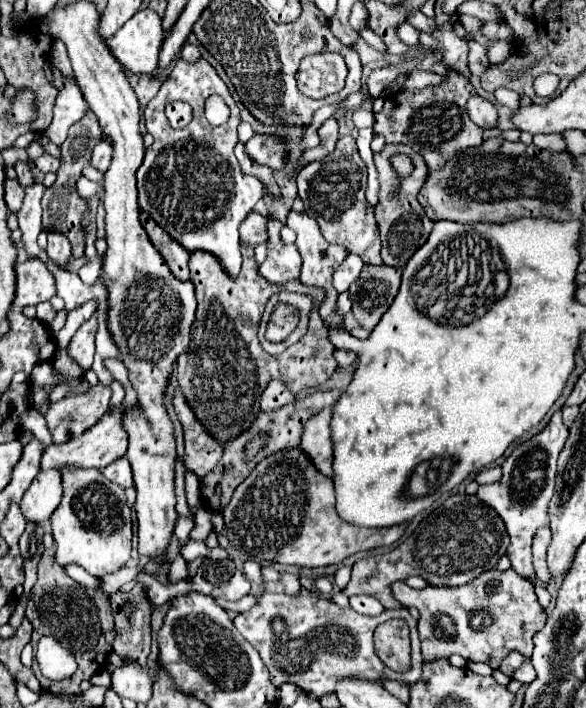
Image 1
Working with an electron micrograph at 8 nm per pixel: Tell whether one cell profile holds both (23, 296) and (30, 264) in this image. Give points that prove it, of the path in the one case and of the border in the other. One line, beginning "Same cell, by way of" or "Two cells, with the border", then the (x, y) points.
Same cell, by way of (22, 282)

